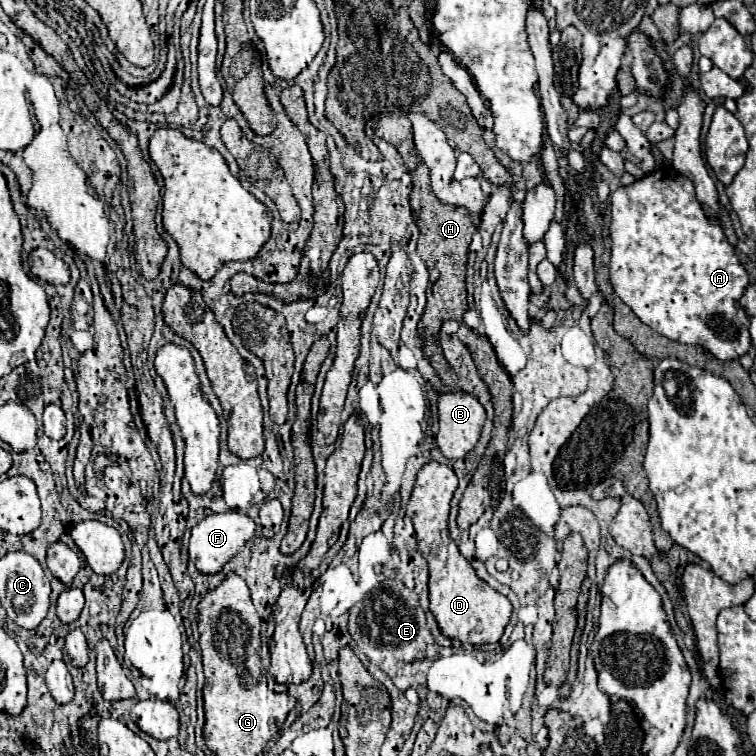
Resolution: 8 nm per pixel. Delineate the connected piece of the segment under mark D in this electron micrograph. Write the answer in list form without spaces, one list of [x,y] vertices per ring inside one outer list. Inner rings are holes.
[[[427,462],[417,474],[417,482],[407,504],[407,514],[415,526],[419,550],[429,564],[429,608],[447,638],[469,644],[499,642],[505,626],[509,624],[513,606],[507,596],[499,594],[477,576],[475,568],[459,552],[449,534],[449,504],[457,484],[457,474],[449,466],[441,462]]]

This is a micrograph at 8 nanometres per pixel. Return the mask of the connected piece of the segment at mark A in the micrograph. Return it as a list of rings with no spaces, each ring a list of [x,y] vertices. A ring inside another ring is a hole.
[[[657,168],[633,184],[617,188],[611,192],[609,200],[609,232],[613,240],[609,270],[615,294],[639,316],[643,324],[669,340],[701,346],[723,362],[747,354],[751,346],[749,316],[737,314],[737,310],[745,288],[749,286],[749,276],[717,224],[719,220],[709,216],[697,200],[693,182],[675,170],[671,174],[667,168]]]

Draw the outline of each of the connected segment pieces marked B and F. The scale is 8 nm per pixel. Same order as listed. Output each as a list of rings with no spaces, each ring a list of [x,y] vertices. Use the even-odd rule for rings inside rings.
[[[445,392],[439,396],[439,434],[435,436],[445,458],[461,458],[471,452],[485,424],[483,404],[469,392]]]
[[[223,512],[223,514],[205,516],[191,530],[189,560],[197,566],[199,572],[203,572],[203,574],[215,574],[245,546],[245,542],[253,536],[253,532],[255,532],[255,522],[247,514],[241,514],[241,512]]]

